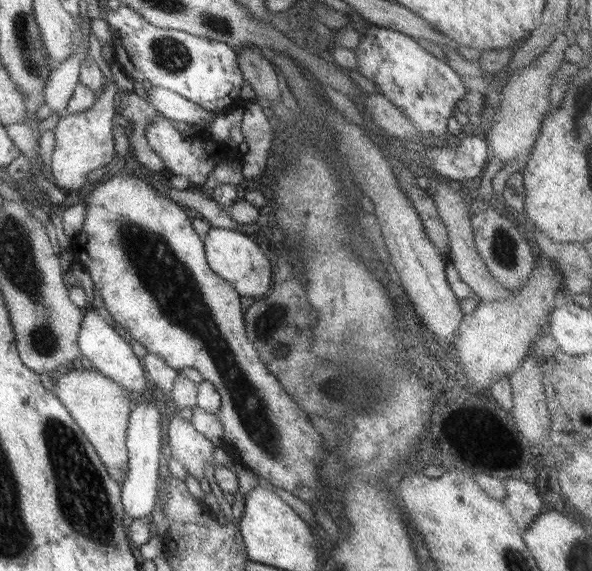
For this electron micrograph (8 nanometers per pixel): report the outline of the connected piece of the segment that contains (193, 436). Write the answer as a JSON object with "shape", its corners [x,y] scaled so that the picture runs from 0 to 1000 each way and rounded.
{"shape":[[[299,711],[292,732],[284,743],[284,781],[289,802],[301,806],[318,832],[334,842],[346,837],[348,818],[363,804],[363,781],[328,744],[299,725],[306,713]]]}

